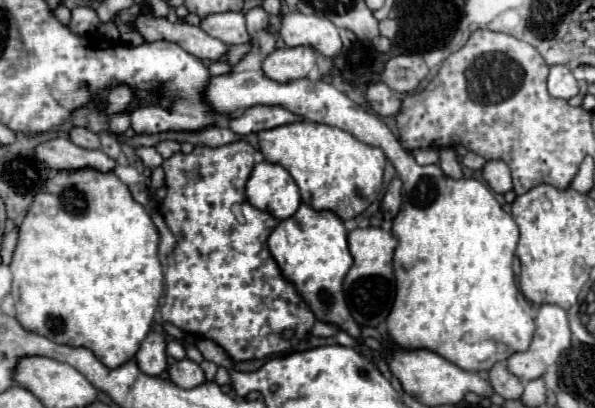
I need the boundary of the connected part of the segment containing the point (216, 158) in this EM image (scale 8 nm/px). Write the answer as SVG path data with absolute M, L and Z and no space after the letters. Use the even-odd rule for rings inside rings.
M238 140L220 148L196 146L190 154L178 152L162 162L168 194L158 208L176 238L172 254L166 256L166 294L160 306L162 320L196 336L214 340L236 362L266 358L272 354L286 354L314 326L314 314L296 294L294 286L282 278L274 258L268 252L266 240L276 228L278 220L268 212L252 208L246 200L246 183L255 165L255 153L256 150L248 142ZM234 202L238 202L240 206L240 216L236 216L232 210ZM286 328L294 330L292 342L282 340L280 336Z

